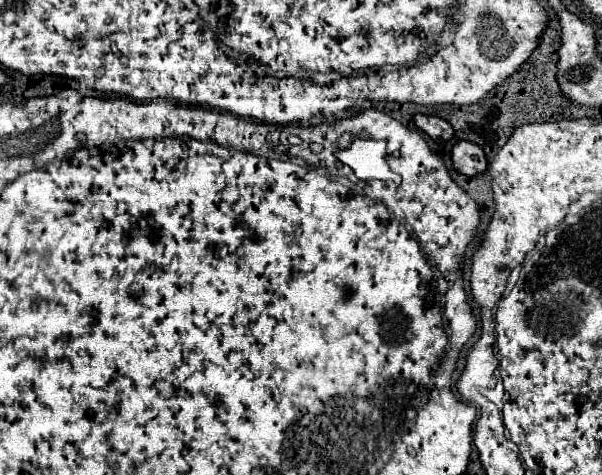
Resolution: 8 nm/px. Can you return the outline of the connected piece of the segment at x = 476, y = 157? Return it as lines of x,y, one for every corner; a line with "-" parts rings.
457,140
455,142
455,146
451,150
451,162
453,162
457,172
467,174
467,176
473,176
473,174
487,170
485,152
469,140

